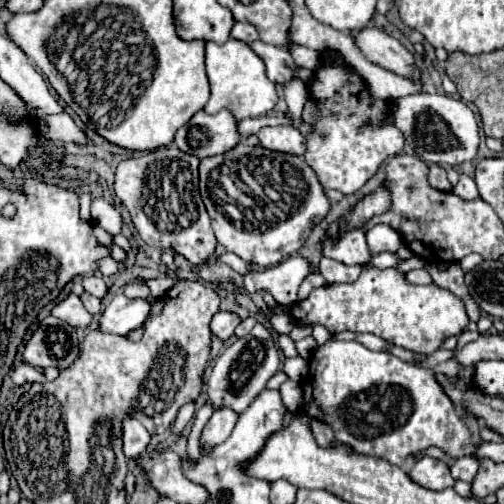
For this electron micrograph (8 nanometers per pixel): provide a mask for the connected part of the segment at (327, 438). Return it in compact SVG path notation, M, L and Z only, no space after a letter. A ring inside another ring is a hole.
M315 420L315 424L313 424L313 434L315 434L315 440L317 440L319 446L333 446L333 444L337 444L337 440L335 440L335 436L333 436L333 430L331 430L325 422Z

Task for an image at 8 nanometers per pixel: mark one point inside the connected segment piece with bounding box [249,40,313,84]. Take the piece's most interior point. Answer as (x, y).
(280, 65)

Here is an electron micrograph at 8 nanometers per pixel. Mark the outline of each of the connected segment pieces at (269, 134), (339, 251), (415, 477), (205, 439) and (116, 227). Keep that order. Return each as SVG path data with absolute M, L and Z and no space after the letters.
M265 126L257 132L259 144L267 150L287 152L295 156L305 154L305 136L293 126Z
M363 230L345 232L337 242L325 240L323 242L323 254L333 258L333 260L339 260L343 264L359 264L359 266L369 264L373 258Z
M429 456L421 458L413 466L413 470L409 472L409 478L415 484L419 484L423 488L429 488L429 490L445 490L445 488L453 486L453 482L455 482L451 478L449 468L447 468L445 462L435 460L435 458L429 458Z
M217 408L213 412L211 420L207 422L207 426L203 428L201 448L215 448L215 446L223 444L231 436L237 418L239 418L239 414L231 408Z
M95 198L91 202L91 220L93 220L93 224L101 226L109 234L121 232L121 214L103 198Z

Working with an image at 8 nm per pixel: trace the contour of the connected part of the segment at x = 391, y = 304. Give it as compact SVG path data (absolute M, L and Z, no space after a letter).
M365 266L353 284L329 284L311 292L309 298L293 306L293 316L301 324L321 324L335 332L371 332L383 340L417 354L431 354L449 336L459 336L467 324L467 312L461 298L435 284L415 286L405 282L397 268L379 270Z

